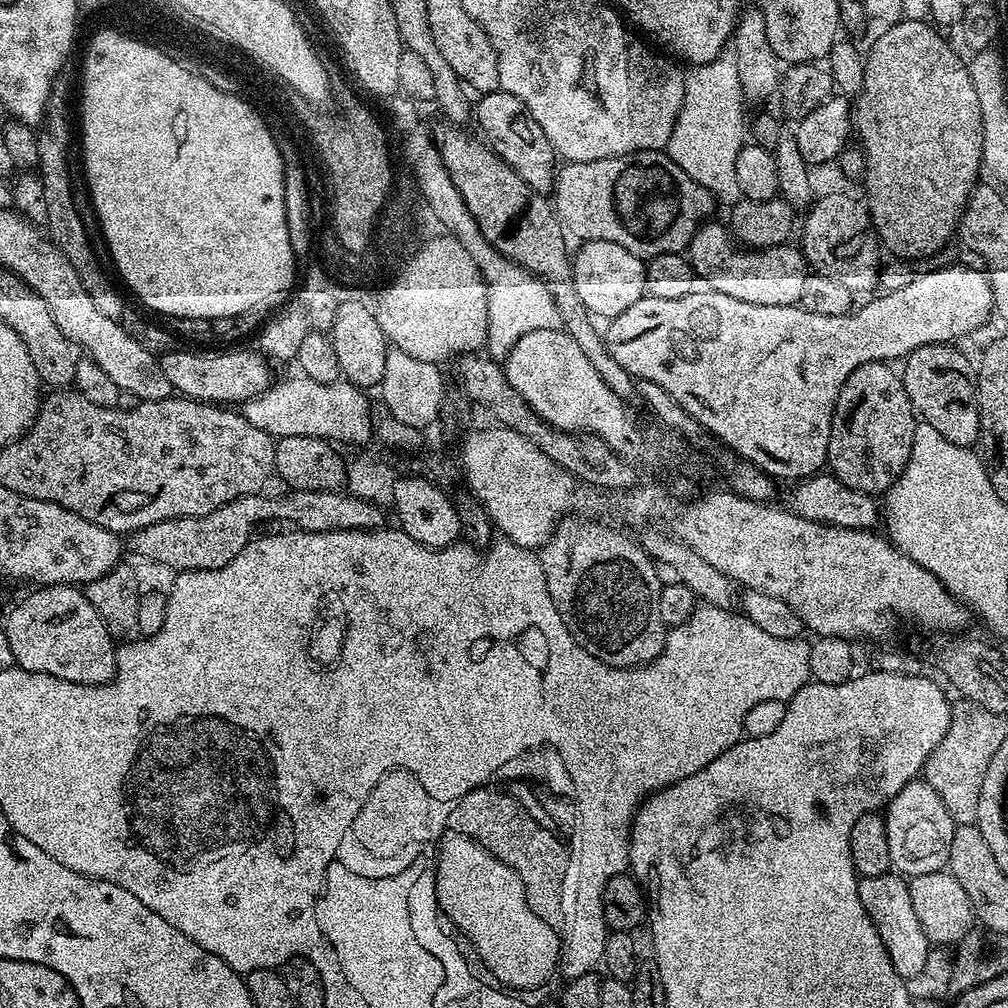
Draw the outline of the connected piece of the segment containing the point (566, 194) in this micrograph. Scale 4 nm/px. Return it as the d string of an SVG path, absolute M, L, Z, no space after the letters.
M667 151L627 152L621 156L598 158L590 162L565 163L556 173L554 212L561 225L577 236L577 241L618 242L622 250L641 258L667 252L683 253L691 244L700 225L709 219L714 205L712 191L699 184L669 158Z

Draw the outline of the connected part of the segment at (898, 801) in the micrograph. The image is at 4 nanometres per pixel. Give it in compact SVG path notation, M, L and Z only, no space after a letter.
M917 778L902 786L902 790L898 790L898 794L888 801L883 818L886 842L890 842L892 868L897 873L911 878L947 869L950 842L954 839L957 823L950 818L946 806L942 806L942 798L934 794L927 780Z

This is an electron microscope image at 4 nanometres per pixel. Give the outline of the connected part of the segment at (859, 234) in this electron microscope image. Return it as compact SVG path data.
M832 192L829 196L818 199L807 209L808 218L804 222L804 244L802 251L804 259L813 269L823 270L827 275L838 278L842 286L849 288L853 294L868 292L880 280L880 252L881 245L872 227L872 217L867 203L863 199L855 200L844 192Z

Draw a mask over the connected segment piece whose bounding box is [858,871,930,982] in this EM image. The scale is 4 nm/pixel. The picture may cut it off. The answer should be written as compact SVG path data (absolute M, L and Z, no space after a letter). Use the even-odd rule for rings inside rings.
M891 871L877 876L861 876L858 879L858 898L862 898L862 906L866 906L866 914L870 914L870 922L874 922L886 946L886 954L890 954L890 962L894 962L894 970L898 970L905 982L914 978L914 974L919 974L926 963L930 941L910 902L908 880Z

